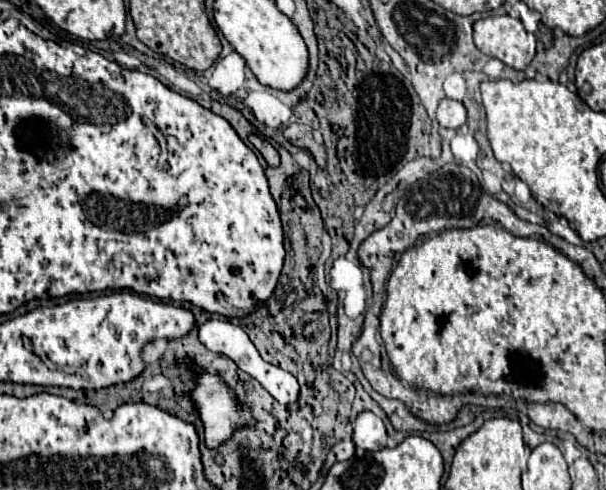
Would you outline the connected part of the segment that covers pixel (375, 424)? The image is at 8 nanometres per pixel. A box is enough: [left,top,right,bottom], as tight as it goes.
[354,412,386,450]

